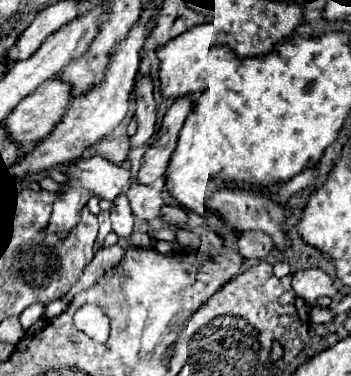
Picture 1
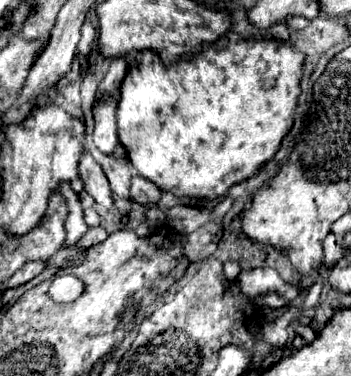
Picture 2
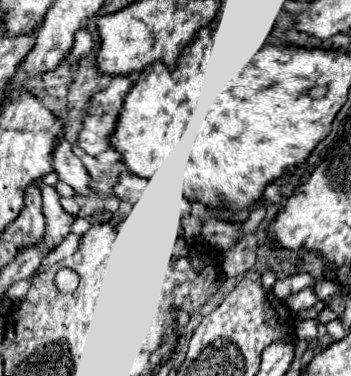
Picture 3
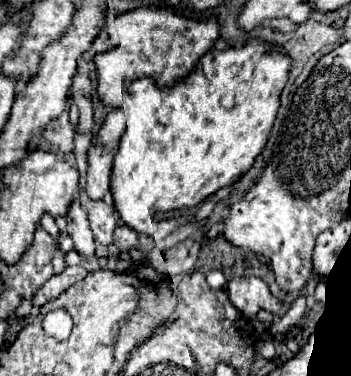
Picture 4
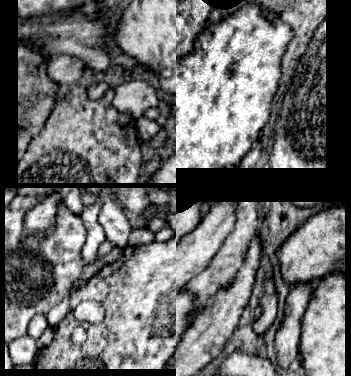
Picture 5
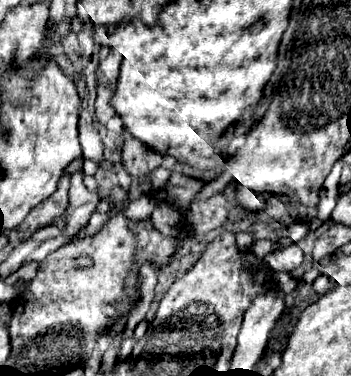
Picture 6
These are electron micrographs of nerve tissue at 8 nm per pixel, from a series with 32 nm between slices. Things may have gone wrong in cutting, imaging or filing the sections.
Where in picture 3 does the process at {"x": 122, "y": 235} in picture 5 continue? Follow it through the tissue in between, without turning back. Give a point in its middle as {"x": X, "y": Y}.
{"x": 74, "y": 175}

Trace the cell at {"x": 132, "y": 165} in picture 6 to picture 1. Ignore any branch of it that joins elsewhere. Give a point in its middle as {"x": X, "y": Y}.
{"x": 175, "y": 216}

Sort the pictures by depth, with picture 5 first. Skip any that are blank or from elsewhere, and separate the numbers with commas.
5, 1, 4, 2, 3, 6

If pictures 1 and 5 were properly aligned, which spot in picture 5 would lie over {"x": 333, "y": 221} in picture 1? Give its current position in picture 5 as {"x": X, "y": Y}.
{"x": 147, "y": 29}

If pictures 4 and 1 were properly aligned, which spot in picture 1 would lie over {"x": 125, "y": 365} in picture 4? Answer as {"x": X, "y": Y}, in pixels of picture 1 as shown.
{"x": 179, "y": 371}

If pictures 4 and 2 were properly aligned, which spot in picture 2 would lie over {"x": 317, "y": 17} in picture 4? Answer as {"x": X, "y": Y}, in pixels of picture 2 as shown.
{"x": 330, "y": 16}

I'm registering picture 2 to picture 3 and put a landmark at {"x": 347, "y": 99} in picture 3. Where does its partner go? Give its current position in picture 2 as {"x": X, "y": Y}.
{"x": 299, "y": 91}

